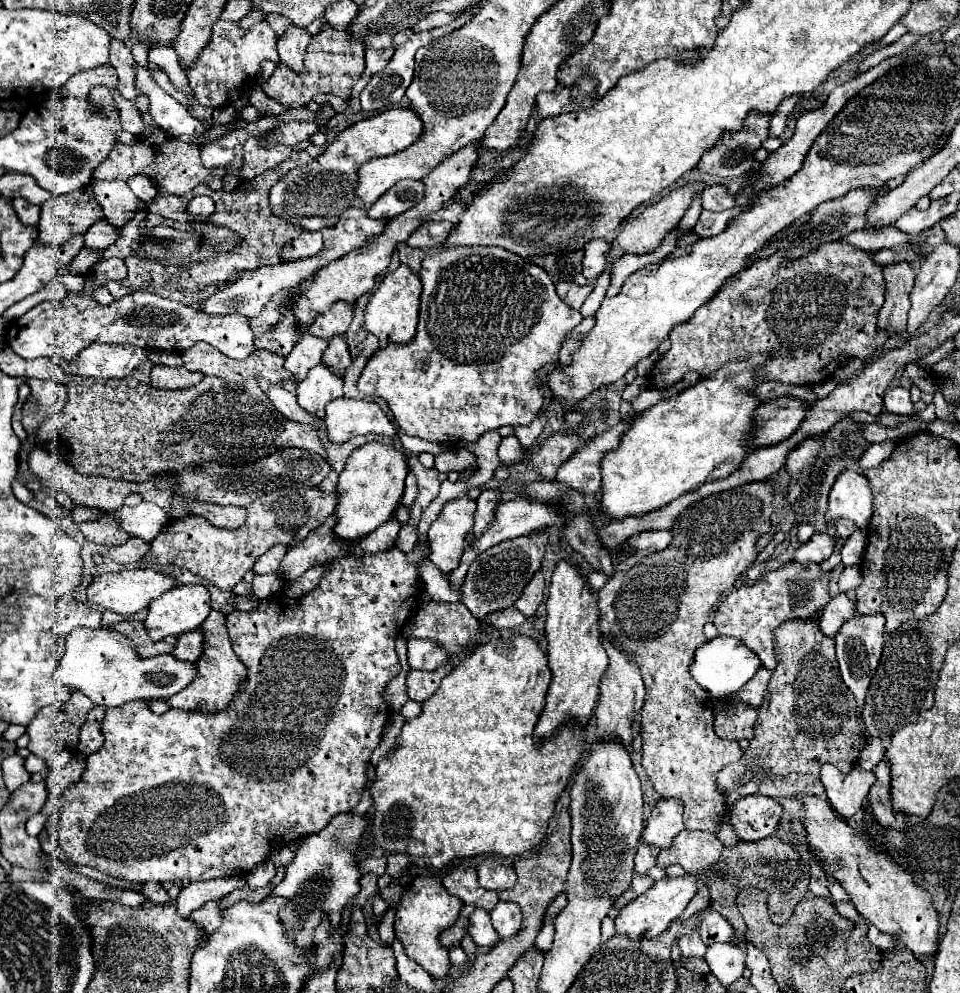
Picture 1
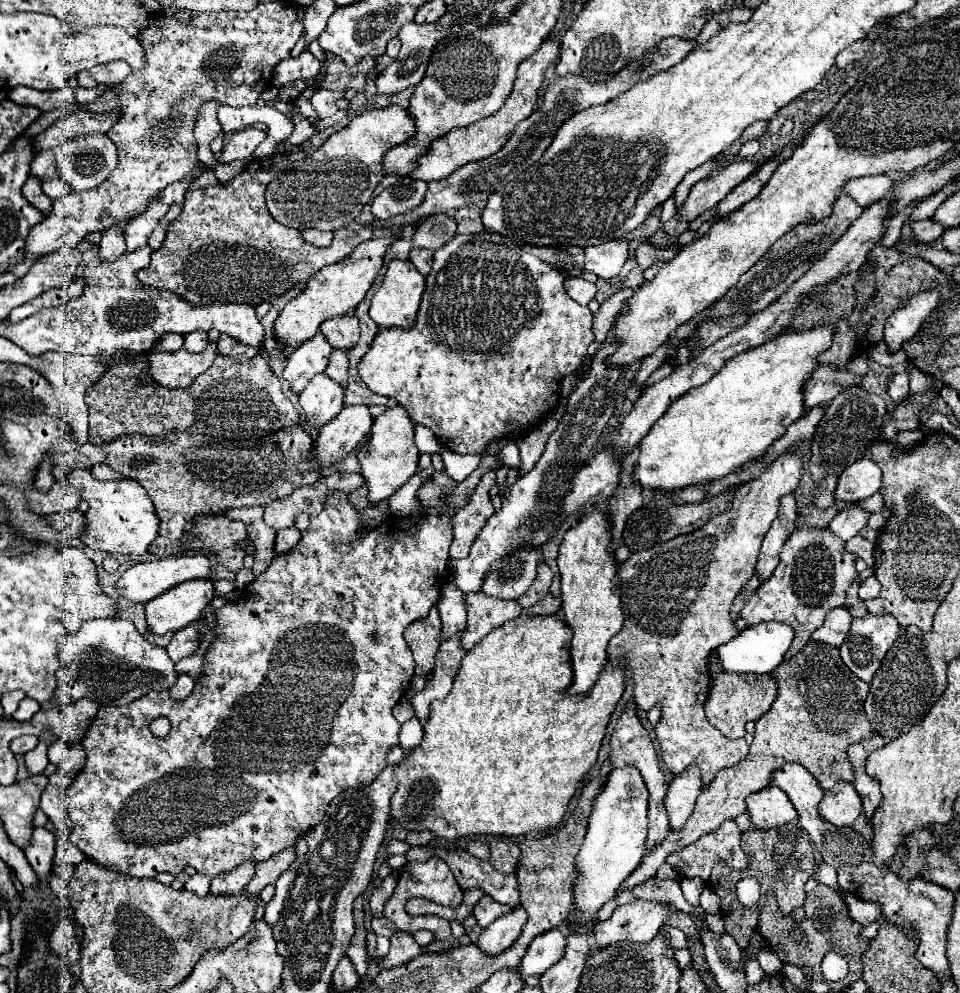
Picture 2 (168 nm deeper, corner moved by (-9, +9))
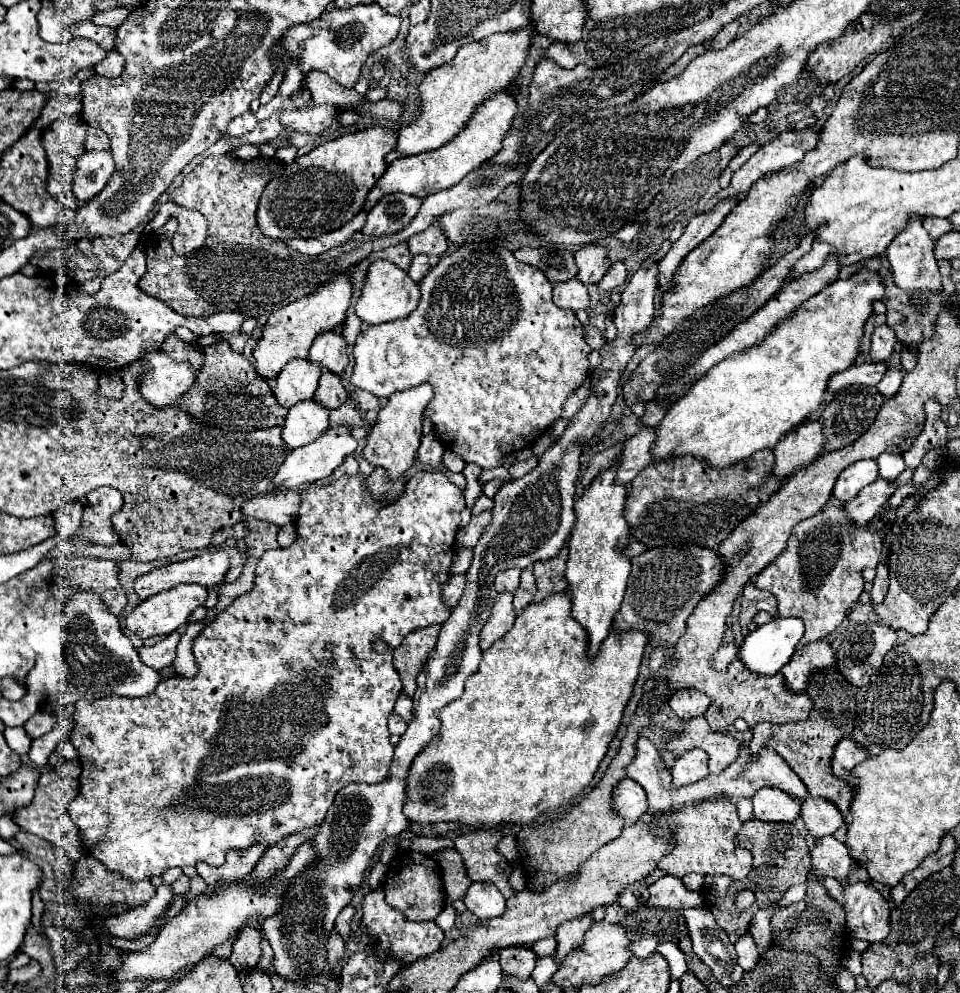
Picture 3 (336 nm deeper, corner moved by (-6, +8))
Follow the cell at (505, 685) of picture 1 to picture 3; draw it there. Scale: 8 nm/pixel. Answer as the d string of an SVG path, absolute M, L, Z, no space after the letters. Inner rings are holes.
M558 593L558 595L552 595L544 601L540 601L540 603L530 603L516 617L514 627L504 637L500 637L490 649L484 651L484 659L480 663L480 669L474 675L470 675L466 681L464 695L438 711L438 719L440 719L442 727L440 727L438 735L418 753L418 757L414 759L414 763L408 771L408 779L406 779L408 787L406 787L406 803L404 803L404 815L408 817L408 821L420 823L420 825L438 823L438 821L456 821L462 827L488 829L488 827L502 827L504 823L512 823L512 825L528 823L542 813L540 809L552 809L552 807L566 805L568 801L572 801L572 797L582 793L584 787L592 781L602 757L606 755L608 743L612 741L612 737L620 725L622 711L632 695L632 685L638 677L638 665L640 665L646 643L648 643L648 637L640 631L628 631L622 635L612 631L606 637L606 641L602 643L602 649L598 651L596 659L590 663L586 659L586 649L588 649L586 631L570 615L570 597Z

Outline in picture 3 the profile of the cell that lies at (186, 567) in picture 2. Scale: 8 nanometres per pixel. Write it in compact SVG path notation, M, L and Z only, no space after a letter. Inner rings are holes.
M224 551L214 553L202 553L198 557L170 563L160 569L152 569L150 573L138 575L134 579L134 591L140 597L140 601L160 593L168 591L180 583L198 583L206 589L222 583L226 571L230 565L230 557Z

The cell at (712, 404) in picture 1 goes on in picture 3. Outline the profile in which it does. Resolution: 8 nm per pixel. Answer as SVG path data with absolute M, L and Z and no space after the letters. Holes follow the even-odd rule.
M862 269L848 279L836 279L824 291L816 293L788 321L778 325L760 345L750 351L732 355L712 367L684 397L680 397L656 427L656 443L652 457L674 459L692 455L714 469L724 469L762 449L774 449L776 443L806 417L810 417L824 399L830 375L850 367L860 349L862 327L872 315L872 301L884 297L884 285L878 273Z

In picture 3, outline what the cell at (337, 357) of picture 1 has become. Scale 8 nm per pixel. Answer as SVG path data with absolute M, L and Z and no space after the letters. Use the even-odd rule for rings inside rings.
M324 371L320 377L320 383L318 383L318 389L314 393L314 399L328 409L336 409L346 401L346 397L348 397L348 393L342 387L340 375Z

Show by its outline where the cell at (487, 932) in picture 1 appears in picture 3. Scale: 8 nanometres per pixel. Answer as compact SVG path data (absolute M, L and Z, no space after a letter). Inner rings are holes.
M472 883L466 891L464 903L478 919L500 917L506 911L506 899L492 883Z

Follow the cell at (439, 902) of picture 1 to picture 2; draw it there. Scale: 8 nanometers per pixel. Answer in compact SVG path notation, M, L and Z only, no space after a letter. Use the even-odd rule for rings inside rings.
M433 856L433 858L429 858L427 862L409 862L409 864L403 866L403 870L401 870L401 874L399 874L397 888L395 888L393 896L391 896L391 898L387 900L387 904L385 904L385 916L387 916L387 918L395 924L395 928L401 930L401 932L413 934L413 932L417 932L417 930L431 930L431 932L435 932L437 940L447 940L447 938L451 936L451 926L449 926L447 920L443 920L443 918L439 918L439 916L409 916L409 914L405 912L405 902L407 902L409 898L413 898L413 896L417 896L417 898L427 898L427 900L431 900L431 902L437 902L437 904L441 904L441 906L451 906L451 908L457 908L457 906L461 904L461 900L463 900L463 890L459 888L455 876L451 874L449 866L447 866L441 858L435 858L435 856Z

